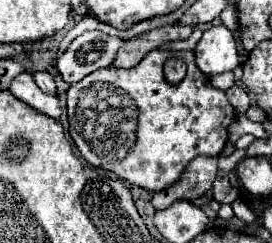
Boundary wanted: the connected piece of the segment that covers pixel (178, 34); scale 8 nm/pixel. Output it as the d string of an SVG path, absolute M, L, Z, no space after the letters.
M173 24L173 26L161 26L161 28L155 28L147 34L141 34L129 42L125 42L117 56L115 56L115 66L119 68L131 68L131 66L137 66L143 56L149 52L149 50L155 50L159 48L163 42L171 42L171 40L187 40L193 32L193 26L183 26L183 24Z

